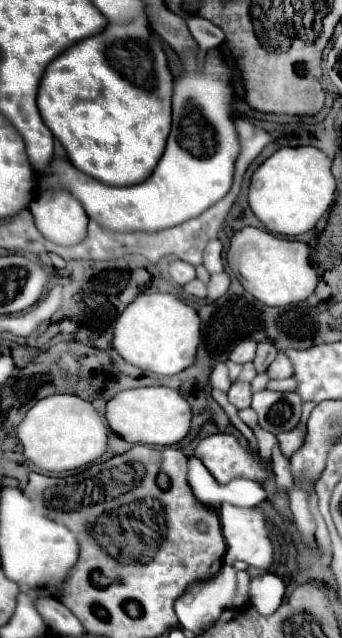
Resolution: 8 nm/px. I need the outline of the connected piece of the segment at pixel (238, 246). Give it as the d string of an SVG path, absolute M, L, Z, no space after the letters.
M244 227L232 235L226 261L232 275L240 279L242 287L270 307L304 301L312 295L318 283L318 275L310 265L310 247L306 243L278 239L272 233L254 227Z

